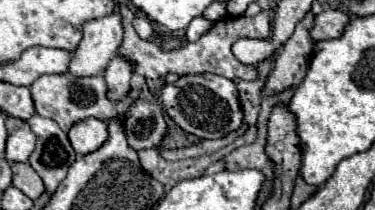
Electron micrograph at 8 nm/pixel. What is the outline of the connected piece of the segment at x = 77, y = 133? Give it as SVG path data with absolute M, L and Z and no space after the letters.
M82 120L80 124L74 124L68 132L68 138L72 142L72 148L78 154L90 154L98 150L108 140L108 124L104 120Z

